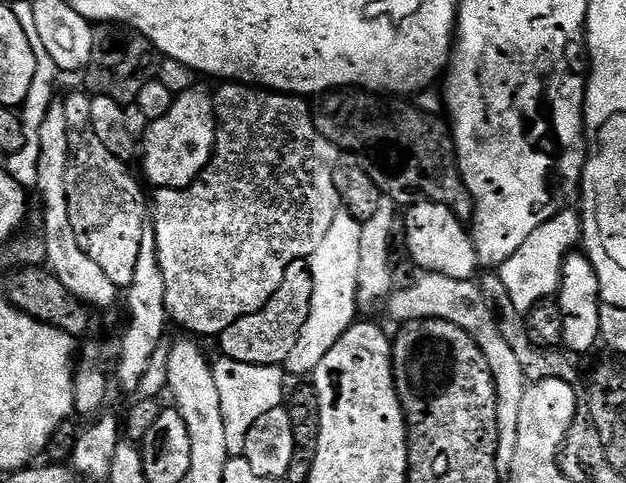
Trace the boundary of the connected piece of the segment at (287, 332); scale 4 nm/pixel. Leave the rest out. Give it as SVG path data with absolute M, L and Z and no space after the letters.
M306 260L289 263L285 279L281 279L281 287L273 291L269 303L265 303L265 307L261 307L253 315L237 319L237 323L219 334L217 344L223 348L222 356L237 363L286 366L289 354L297 343L297 335L301 335L301 327L305 327L305 319L309 319L309 303L313 303L310 264Z

